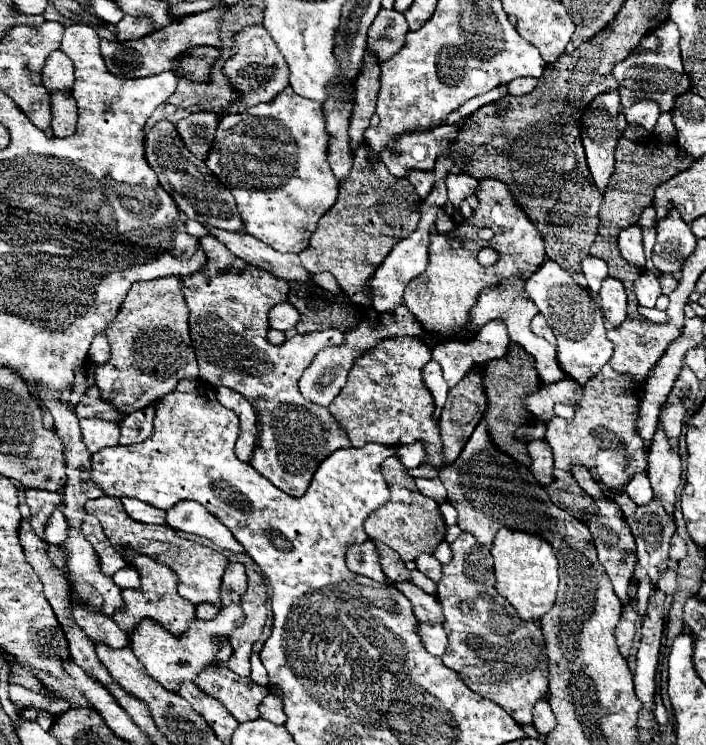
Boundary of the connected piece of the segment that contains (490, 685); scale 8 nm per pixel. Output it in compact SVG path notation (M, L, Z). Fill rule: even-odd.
M460 534L452 544L452 562L442 566L442 580L438 582L438 600L444 612L444 630L448 634L448 648L442 656L444 664L460 674L464 684L486 700L500 704L518 724L530 724L532 708L548 690L548 656L538 622L520 620L514 606L496 592L496 578L492 566L490 546L478 544L474 536Z

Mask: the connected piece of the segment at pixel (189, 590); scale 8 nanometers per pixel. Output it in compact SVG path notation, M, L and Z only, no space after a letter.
M102 496L96 500L88 500L86 512L94 514L100 520L104 534L108 536L108 540L112 542L112 546L118 552L124 546L132 546L138 554L146 554L146 556L170 566L178 574L178 592L182 598L186 598L194 604L206 602L212 606L220 606L220 582L222 582L222 574L228 566L228 560L220 552L210 550L206 546L200 546L196 542L190 542L190 540L178 536L168 526L150 526L150 524L142 524L142 522L132 520L130 516L126 516L124 506L118 498Z

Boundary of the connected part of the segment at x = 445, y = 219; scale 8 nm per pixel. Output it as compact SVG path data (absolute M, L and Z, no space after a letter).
M444 210L438 212L438 218L436 218L436 230L438 230L438 232L452 232L452 230L454 230L454 220L452 220Z

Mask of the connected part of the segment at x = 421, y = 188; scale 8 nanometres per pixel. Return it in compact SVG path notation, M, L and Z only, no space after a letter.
M408 170L408 180L420 194L420 198L426 198L434 186L434 172L432 170Z

